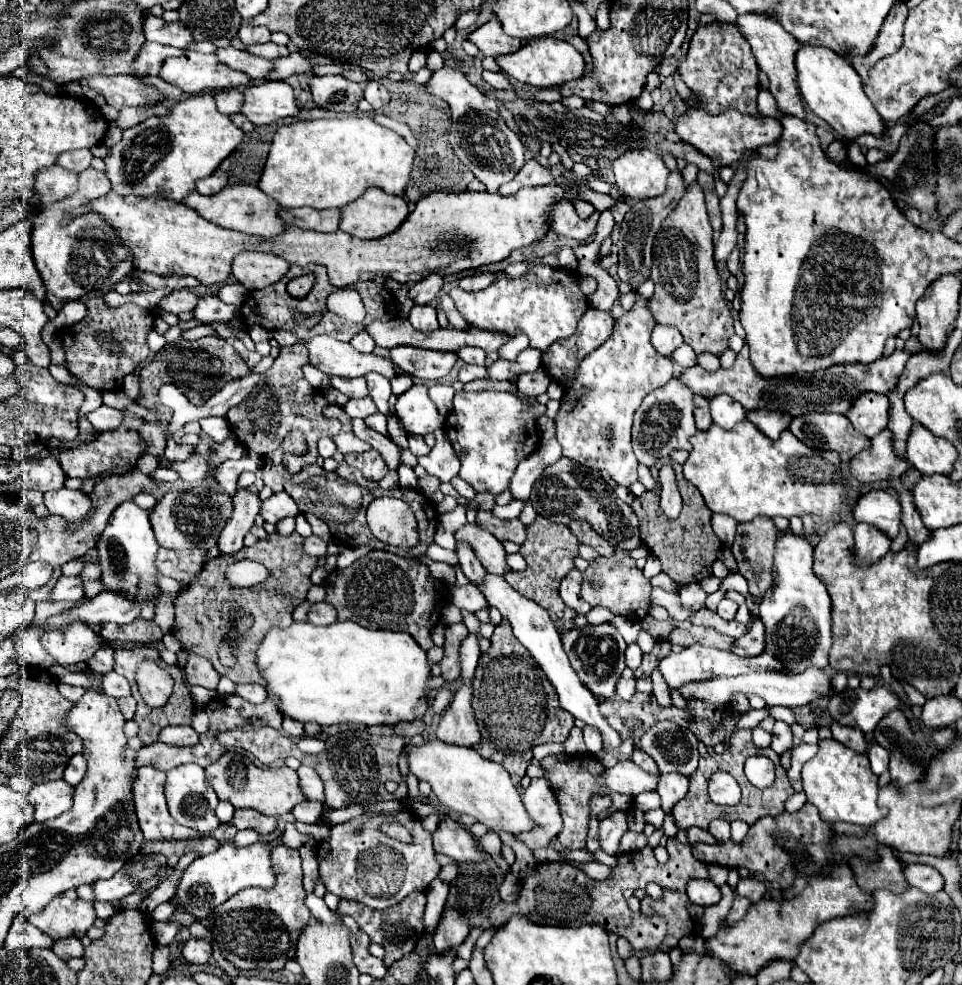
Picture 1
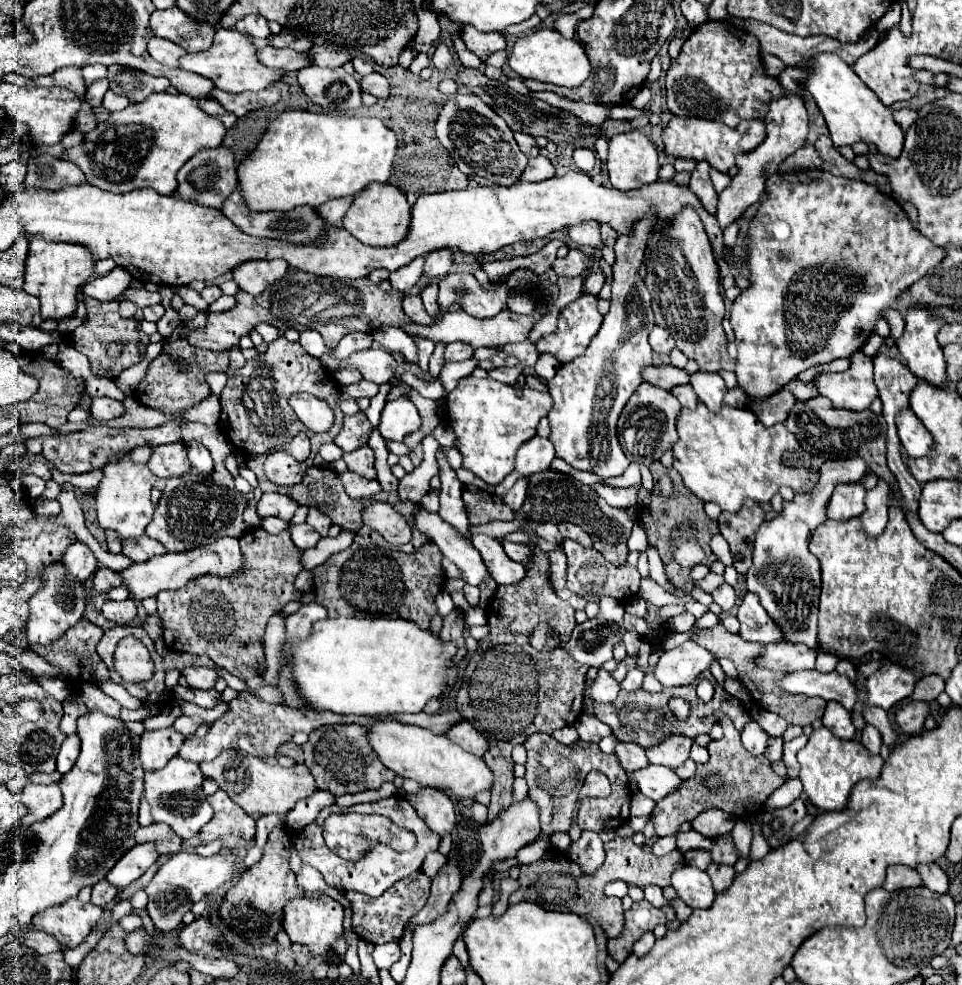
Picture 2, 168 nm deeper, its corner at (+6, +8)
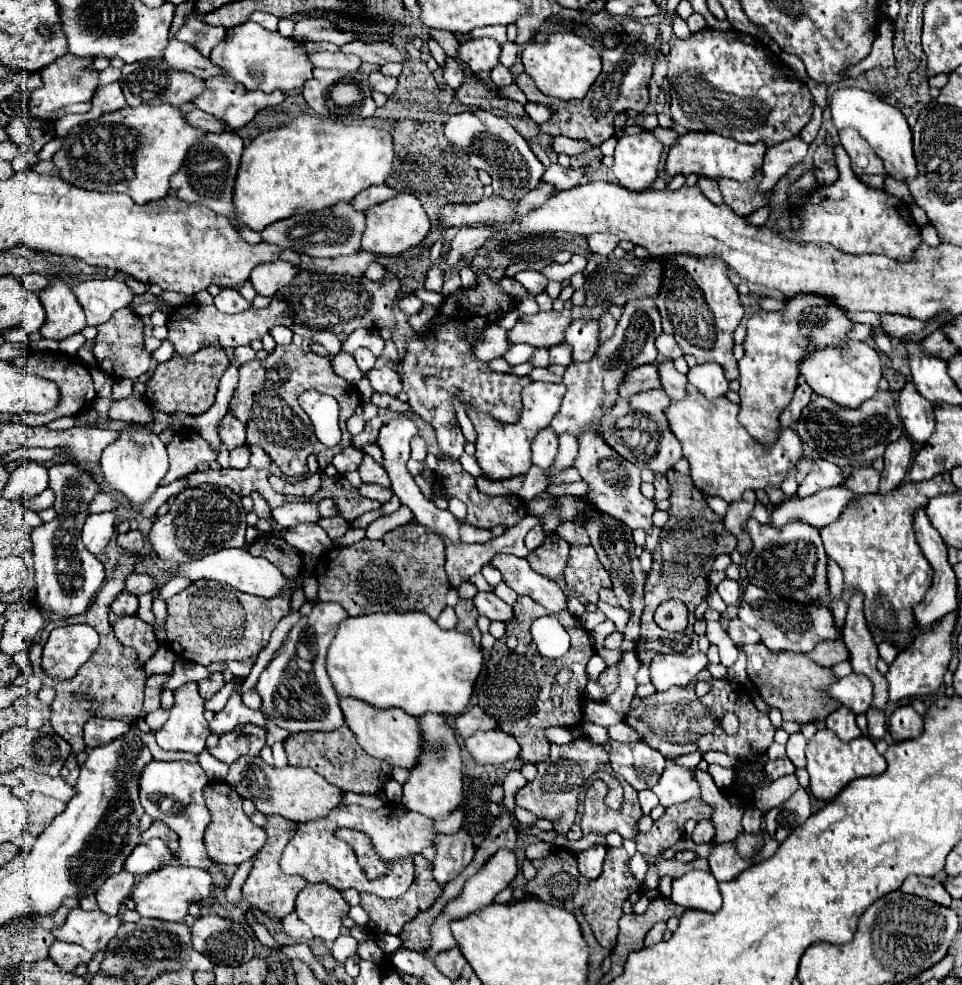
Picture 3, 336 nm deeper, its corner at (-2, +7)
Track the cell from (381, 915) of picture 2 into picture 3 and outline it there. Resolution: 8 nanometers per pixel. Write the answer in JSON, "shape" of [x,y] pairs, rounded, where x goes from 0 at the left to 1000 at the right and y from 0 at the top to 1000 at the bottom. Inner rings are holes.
{"shape":[[[431,867],[429,877],[431,877],[431,893],[429,893],[427,902],[419,910],[415,910],[411,914],[398,914],[398,912],[394,912],[390,908],[379,908],[379,906],[375,908],[375,916],[373,918],[384,928],[381,944],[388,950],[394,950],[394,948],[415,948],[423,936],[427,936],[436,926],[448,922],[448,918],[456,912],[458,902],[456,902],[456,897],[452,897],[450,879],[438,867]]]}

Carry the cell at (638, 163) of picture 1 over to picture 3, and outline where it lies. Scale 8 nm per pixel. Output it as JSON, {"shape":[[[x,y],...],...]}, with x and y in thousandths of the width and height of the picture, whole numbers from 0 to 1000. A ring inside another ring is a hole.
{"shape":[[[675,134],[662,138],[648,138],[639,150],[637,177],[643,187],[658,195],[675,193],[685,177],[685,162],[689,146]]]}

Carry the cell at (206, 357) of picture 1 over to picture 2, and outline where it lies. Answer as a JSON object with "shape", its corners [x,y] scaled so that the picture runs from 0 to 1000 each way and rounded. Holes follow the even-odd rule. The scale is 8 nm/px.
{"shape":[[[182,344],[169,350],[163,364],[153,375],[151,387],[142,393],[140,405],[149,409],[151,413],[163,415],[174,421],[186,421],[188,417],[201,413],[203,409],[209,409],[217,401],[217,391],[213,389],[213,381],[219,377],[236,377],[238,373],[238,360],[236,356],[215,356],[205,354],[194,348],[194,344]]]}

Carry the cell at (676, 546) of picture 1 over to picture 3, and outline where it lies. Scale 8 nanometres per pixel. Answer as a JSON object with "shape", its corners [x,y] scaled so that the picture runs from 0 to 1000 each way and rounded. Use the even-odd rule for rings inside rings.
{"shape":[[[700,475],[691,481],[698,493],[698,516],[695,516],[695,530],[689,534],[687,538],[687,550],[685,550],[685,560],[679,569],[679,577],[677,583],[670,591],[670,619],[666,625],[666,648],[662,654],[662,664],[666,668],[666,674],[675,674],[679,670],[681,664],[685,662],[700,662],[695,656],[687,654],[687,648],[698,648],[695,642],[691,642],[689,638],[685,638],[679,629],[681,617],[698,607],[706,607],[714,619],[716,619],[716,636],[712,640],[712,646],[716,646],[718,652],[718,660],[725,660],[725,644],[720,642],[720,619],[729,613],[731,603],[735,599],[735,585],[733,579],[741,573],[741,569],[747,562],[760,562],[764,558],[764,546],[760,544],[760,540],[754,538],[752,528],[735,514],[735,506],[731,499],[727,499],[716,483],[710,483],[706,479],[702,479]]]}

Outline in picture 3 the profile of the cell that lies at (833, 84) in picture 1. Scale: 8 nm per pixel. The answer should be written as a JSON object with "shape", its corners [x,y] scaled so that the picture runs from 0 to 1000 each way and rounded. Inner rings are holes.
{"shape":[[[891,87],[870,89],[864,97],[862,108],[864,108],[868,130],[870,132],[889,130],[905,146],[905,150],[918,162],[922,175],[930,183],[943,183],[943,181],[951,179],[953,169],[951,169],[951,158],[949,158],[947,130],[945,130],[941,118],[932,110],[928,110],[926,106],[920,106],[905,91],[897,91],[897,89],[891,89]]]}

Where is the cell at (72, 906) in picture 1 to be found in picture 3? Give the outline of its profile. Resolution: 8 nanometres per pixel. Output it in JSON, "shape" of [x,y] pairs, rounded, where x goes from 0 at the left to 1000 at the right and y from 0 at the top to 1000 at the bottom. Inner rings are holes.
{"shape":[[[76,922],[63,942],[55,944],[59,954],[76,956],[86,960],[93,966],[109,962],[113,954],[122,948],[126,934],[122,930],[113,930],[105,924],[90,926],[86,922]]]}

